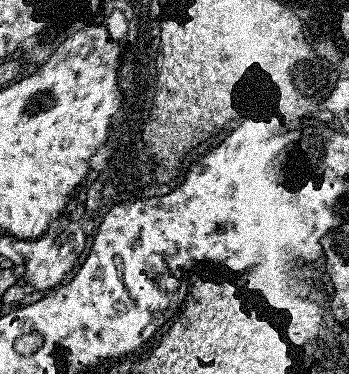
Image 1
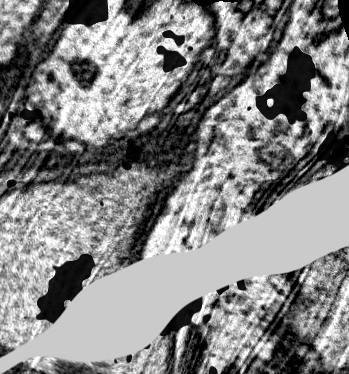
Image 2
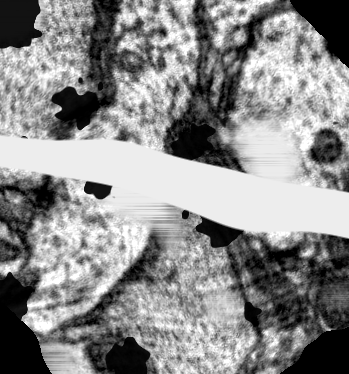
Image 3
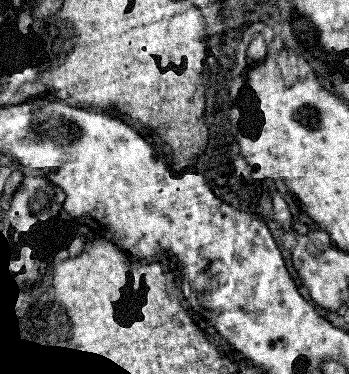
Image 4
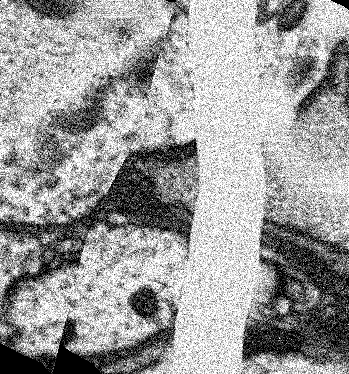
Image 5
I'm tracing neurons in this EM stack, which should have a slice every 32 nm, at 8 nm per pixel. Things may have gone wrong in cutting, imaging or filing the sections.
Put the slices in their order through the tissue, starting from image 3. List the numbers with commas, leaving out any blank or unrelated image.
3, 5, 2, 4, 1

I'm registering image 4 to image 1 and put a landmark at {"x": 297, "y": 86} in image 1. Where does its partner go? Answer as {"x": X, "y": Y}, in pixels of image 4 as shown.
{"x": 67, "y": 53}

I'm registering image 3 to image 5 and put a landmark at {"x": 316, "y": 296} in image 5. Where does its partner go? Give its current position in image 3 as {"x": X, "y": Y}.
{"x": 298, "y": 281}

